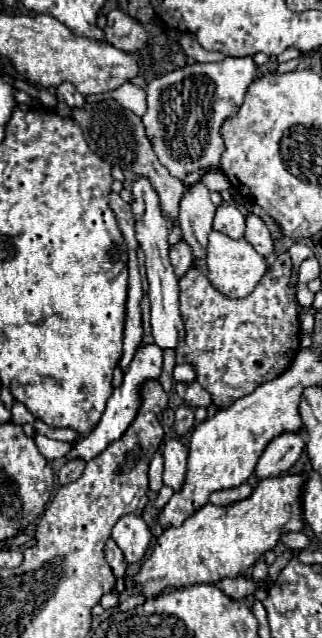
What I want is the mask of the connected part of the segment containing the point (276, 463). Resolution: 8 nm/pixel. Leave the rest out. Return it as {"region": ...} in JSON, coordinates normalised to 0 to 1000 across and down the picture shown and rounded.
{"region":[[[876,679],[851,691],[832,694],[820,704],[801,729],[795,729],[795,748],[857,748],[888,741],[932,716],[944,704],[944,688],[932,679]]]}

